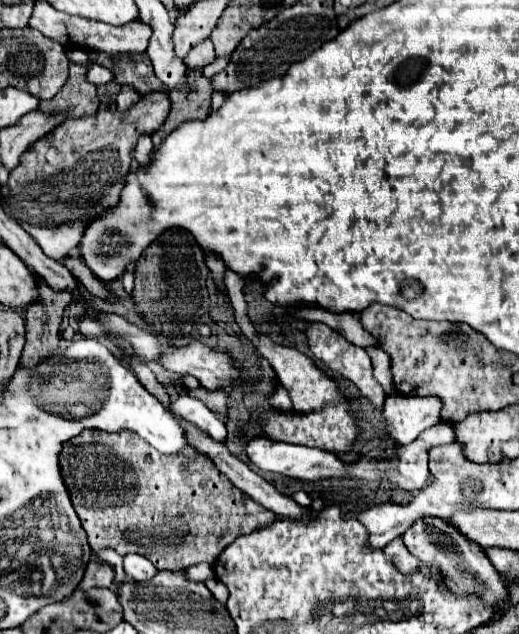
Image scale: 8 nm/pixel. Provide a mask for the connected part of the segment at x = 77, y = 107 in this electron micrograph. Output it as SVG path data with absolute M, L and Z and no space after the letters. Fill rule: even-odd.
M69 63L69 79L63 85L61 93L57 93L57 97L39 103L41 111L47 113L65 111L69 113L69 117L93 115L97 113L97 107L99 107L97 87L95 83L87 81L87 65L77 65L77 63ZM71 113L79 113L79 115L71 115Z

